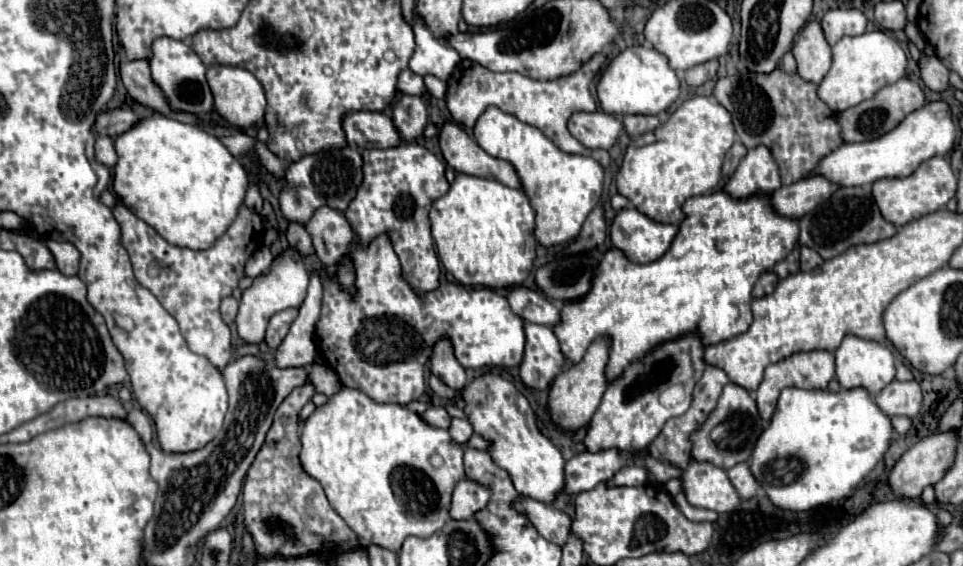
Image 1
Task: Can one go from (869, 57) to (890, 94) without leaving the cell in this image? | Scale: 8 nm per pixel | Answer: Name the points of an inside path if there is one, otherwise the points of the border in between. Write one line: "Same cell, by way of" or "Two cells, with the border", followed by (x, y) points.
Two cells, with the border (852, 107), (859, 105), (859, 103), (867, 99), (872, 99), (877, 94), (877, 91), (885, 87), (885, 85), (892, 85), (908, 75)

